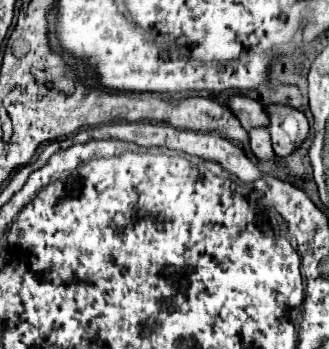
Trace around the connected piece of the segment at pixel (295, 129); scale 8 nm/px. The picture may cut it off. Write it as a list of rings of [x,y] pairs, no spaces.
[[[282,104],[266,106],[266,112],[270,118],[268,130],[272,136],[272,146],[276,156],[280,158],[290,156],[296,148],[302,146],[302,142],[310,134],[306,116],[300,110],[292,106],[282,106]]]

